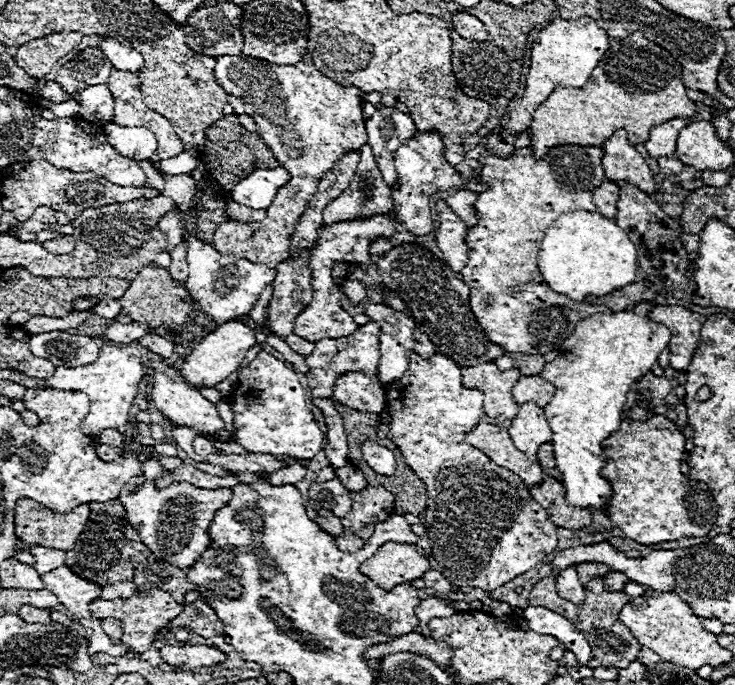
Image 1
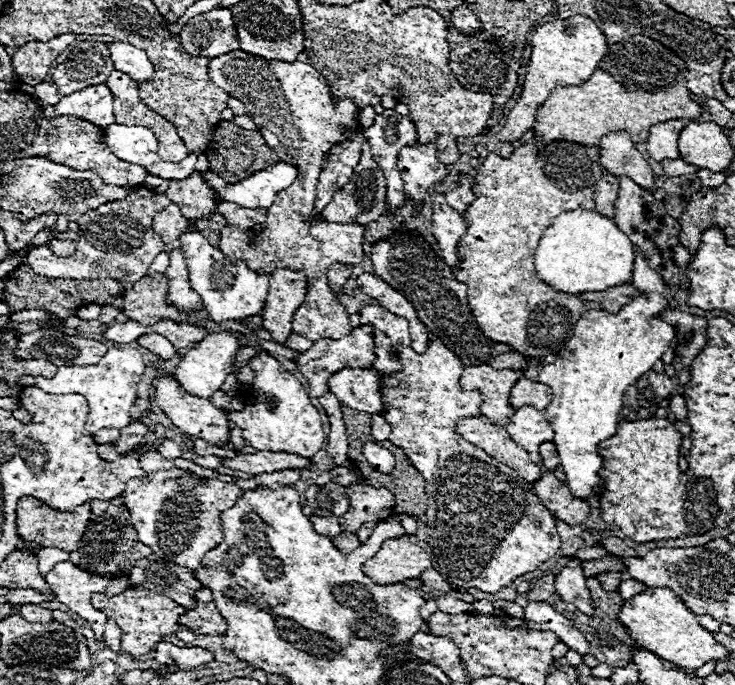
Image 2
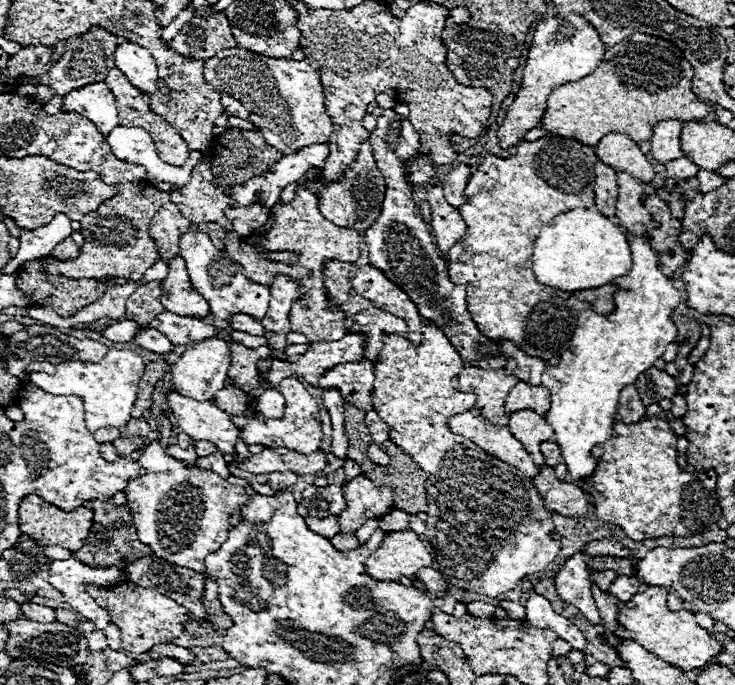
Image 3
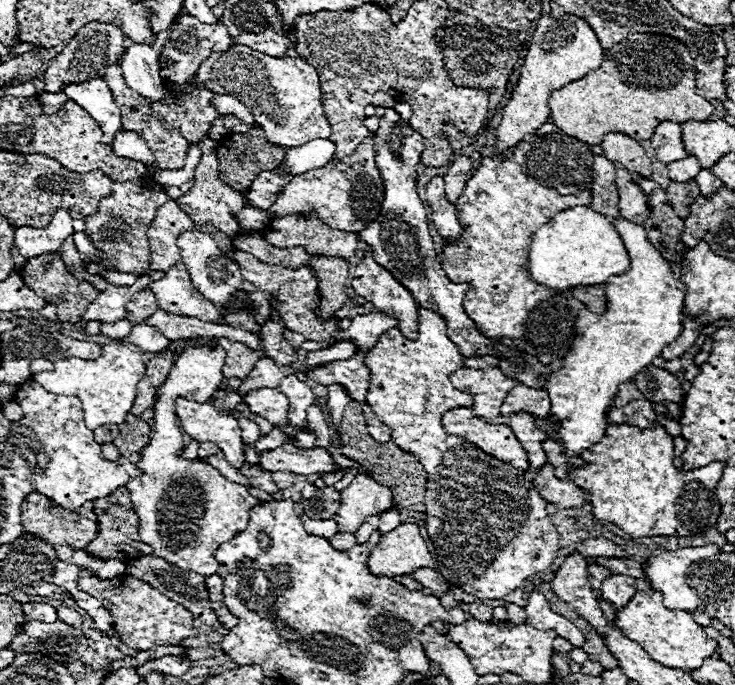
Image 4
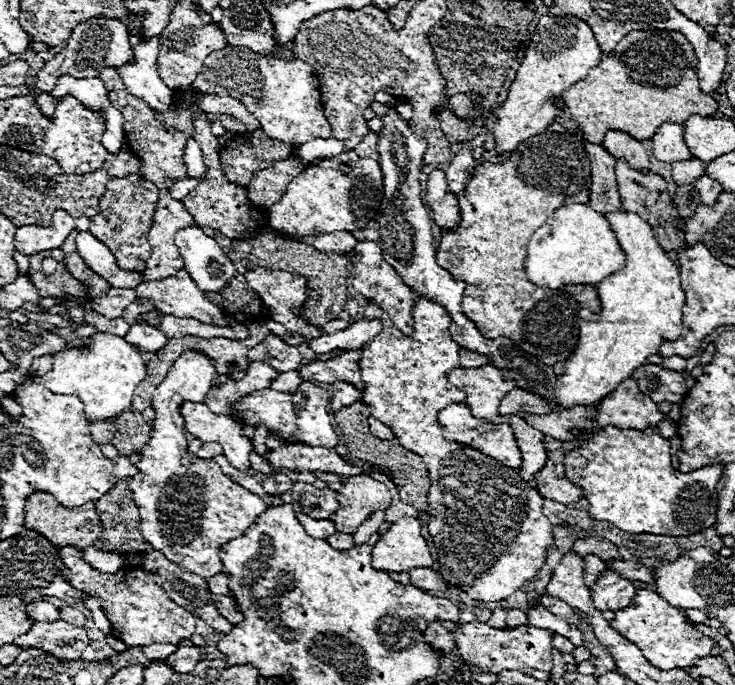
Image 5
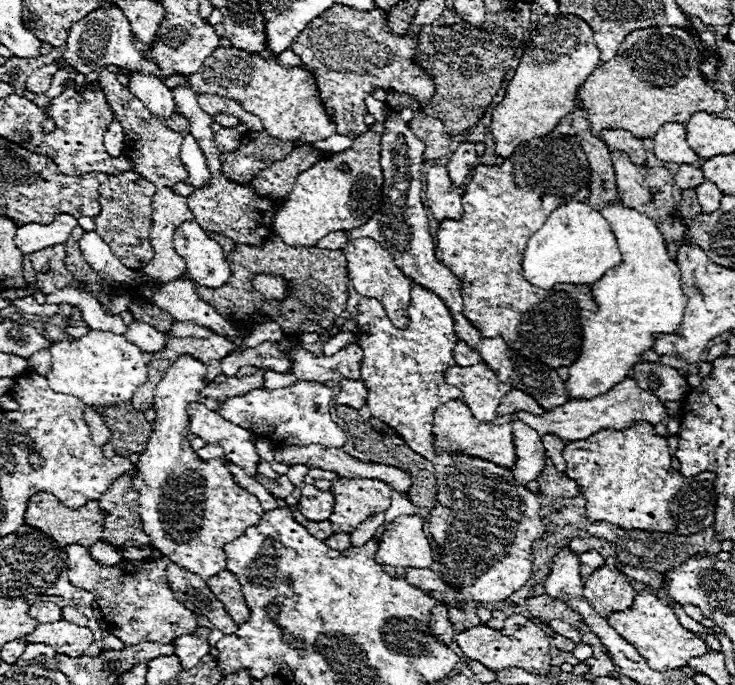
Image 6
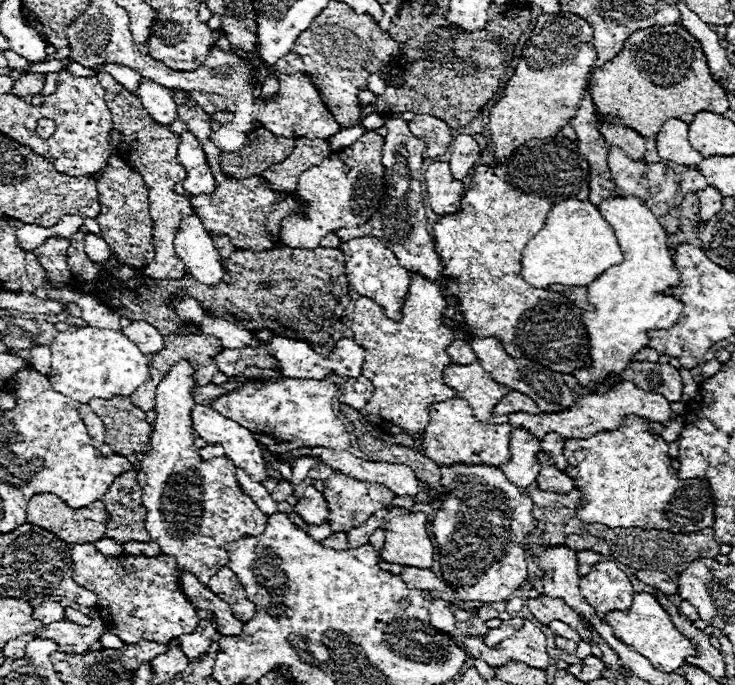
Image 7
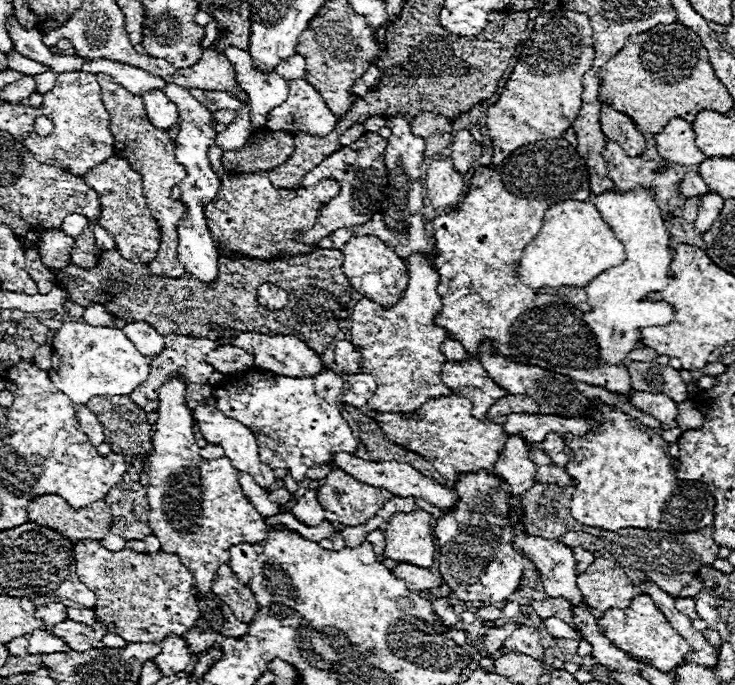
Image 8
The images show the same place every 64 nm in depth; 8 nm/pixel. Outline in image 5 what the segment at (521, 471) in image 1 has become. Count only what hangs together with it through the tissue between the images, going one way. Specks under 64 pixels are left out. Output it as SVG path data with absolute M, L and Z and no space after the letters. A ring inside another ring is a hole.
M452 404L452 406L446 406L444 410L440 410L438 424L442 426L446 440L456 440L456 442L462 442L466 446L472 446L472 448L480 450L482 454L502 462L504 466L510 466L510 468L516 468L516 470L522 466L520 448L518 448L516 438L512 434L512 428L508 424L490 424L490 422L478 420L470 414L466 404Z

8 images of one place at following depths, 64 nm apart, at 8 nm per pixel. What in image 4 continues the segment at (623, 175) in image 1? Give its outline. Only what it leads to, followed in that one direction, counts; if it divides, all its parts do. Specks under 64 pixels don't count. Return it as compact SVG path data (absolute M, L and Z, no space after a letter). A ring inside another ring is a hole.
M610 132L604 136L600 148L602 148L602 154L606 158L612 158L612 162L616 162L618 166L624 166L644 178L652 176L650 158L642 150L642 146L636 140L632 140L630 136L620 134L620 132Z

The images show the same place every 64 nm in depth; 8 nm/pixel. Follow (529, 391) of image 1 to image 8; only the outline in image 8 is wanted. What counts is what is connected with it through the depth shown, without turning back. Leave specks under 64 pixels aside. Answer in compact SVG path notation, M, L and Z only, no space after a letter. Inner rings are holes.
M508 394L504 398L500 398L486 414L488 420L492 420L494 416L508 416L512 412L528 412L528 414L538 414L538 404L522 394Z

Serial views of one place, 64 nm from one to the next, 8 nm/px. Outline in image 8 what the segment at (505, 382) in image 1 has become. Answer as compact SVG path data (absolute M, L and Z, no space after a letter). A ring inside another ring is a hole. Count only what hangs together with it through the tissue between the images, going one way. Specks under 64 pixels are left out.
M470 358L466 362L444 362L442 382L454 394L470 400L472 416L480 420L486 418L486 410L490 410L494 402L508 394L488 376L478 358Z

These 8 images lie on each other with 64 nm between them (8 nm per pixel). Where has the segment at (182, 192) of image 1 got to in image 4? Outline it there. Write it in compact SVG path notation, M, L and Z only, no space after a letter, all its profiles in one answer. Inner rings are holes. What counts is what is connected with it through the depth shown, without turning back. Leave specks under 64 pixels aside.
M206 138L204 142L200 142L200 150L202 150L202 160L200 160L200 166L196 166L198 170L194 172L194 182L192 182L192 188L176 198L180 202L180 208L184 212L188 212L188 216L192 218L194 224L202 226L202 224L212 224L212 226L218 226L222 232L226 232L228 236L238 236L238 222L234 220L232 212L238 212L242 210L246 198L232 190L230 186L226 186L224 182L220 182L218 178L218 156L216 156L216 142Z

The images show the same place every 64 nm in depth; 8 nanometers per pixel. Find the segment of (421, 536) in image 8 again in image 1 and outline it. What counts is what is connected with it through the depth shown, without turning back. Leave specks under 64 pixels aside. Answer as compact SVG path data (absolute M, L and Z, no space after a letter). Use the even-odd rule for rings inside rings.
M386 542L376 550L372 558L360 564L360 572L384 590L392 590L398 584L418 580L428 568L430 562L416 552L416 546L396 542Z

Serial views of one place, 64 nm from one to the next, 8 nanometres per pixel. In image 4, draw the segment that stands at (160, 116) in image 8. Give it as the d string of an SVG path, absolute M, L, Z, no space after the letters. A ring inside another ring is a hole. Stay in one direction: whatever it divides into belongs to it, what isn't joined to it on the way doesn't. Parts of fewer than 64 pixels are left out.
M170 28L162 30L154 42L154 46L132 44L126 48L120 58L120 68L124 80L132 90L150 98L150 102L158 102L164 96L164 80L160 78L158 52L164 48L164 42L170 38Z

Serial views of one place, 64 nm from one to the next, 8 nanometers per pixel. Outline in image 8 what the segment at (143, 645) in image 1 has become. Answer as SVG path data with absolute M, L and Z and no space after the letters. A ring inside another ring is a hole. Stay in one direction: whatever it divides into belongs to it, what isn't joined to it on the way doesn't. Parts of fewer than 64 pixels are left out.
M84 540L74 546L78 580L90 588L98 600L96 618L108 632L122 636L126 642L156 642L168 634L188 634L200 618L198 600L192 592L194 576L176 554L138 554L132 550L108 552L96 540Z

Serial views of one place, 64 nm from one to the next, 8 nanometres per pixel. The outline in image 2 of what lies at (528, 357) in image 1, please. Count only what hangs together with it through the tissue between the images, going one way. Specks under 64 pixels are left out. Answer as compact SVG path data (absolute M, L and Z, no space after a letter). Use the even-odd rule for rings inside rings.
M506 352L502 356L492 358L488 364L494 366L496 370L504 370L504 368L514 368L514 370L524 370L526 368L526 356L516 354L516 352Z

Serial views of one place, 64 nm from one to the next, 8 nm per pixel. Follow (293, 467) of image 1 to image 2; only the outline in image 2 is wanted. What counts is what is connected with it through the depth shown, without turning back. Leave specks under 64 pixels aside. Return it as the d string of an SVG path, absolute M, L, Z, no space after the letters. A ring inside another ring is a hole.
M278 470L278 472L270 472L270 474L256 474L254 482L264 484L268 488L280 488L280 486L292 486L294 482L298 482L302 476L302 470Z

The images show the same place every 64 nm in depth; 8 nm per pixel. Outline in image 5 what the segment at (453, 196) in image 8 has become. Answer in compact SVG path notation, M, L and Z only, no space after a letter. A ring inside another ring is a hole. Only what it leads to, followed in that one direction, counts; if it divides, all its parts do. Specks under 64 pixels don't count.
M434 170L428 176L424 200L428 202L432 220L438 224L440 230L456 230L458 220L460 220L458 198L454 194L450 194L444 170Z

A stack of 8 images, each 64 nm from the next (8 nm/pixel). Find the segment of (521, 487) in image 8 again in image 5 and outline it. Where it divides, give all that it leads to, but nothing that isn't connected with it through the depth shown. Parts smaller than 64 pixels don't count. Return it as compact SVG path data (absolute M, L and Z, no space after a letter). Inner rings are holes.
M512 414L510 416L510 422L512 426L512 432L516 434L516 442L520 446L520 452L522 452L522 468L520 468L520 476L524 480L530 480L532 474L536 474L538 470L542 470L542 466L546 464L546 450L542 446L542 440L544 440L544 434L540 434L540 430L528 426L528 422L524 422L522 416L516 416Z

